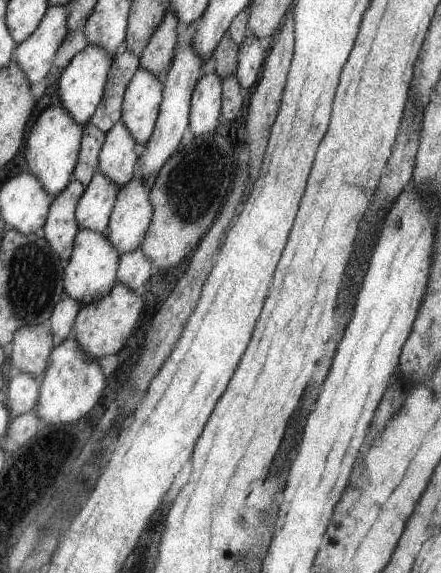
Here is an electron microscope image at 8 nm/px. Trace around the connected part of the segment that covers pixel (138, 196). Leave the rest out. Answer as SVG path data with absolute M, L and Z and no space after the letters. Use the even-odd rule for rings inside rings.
M138 175L120 187L109 222L108 238L119 253L130 253L145 240L154 214L151 187Z

